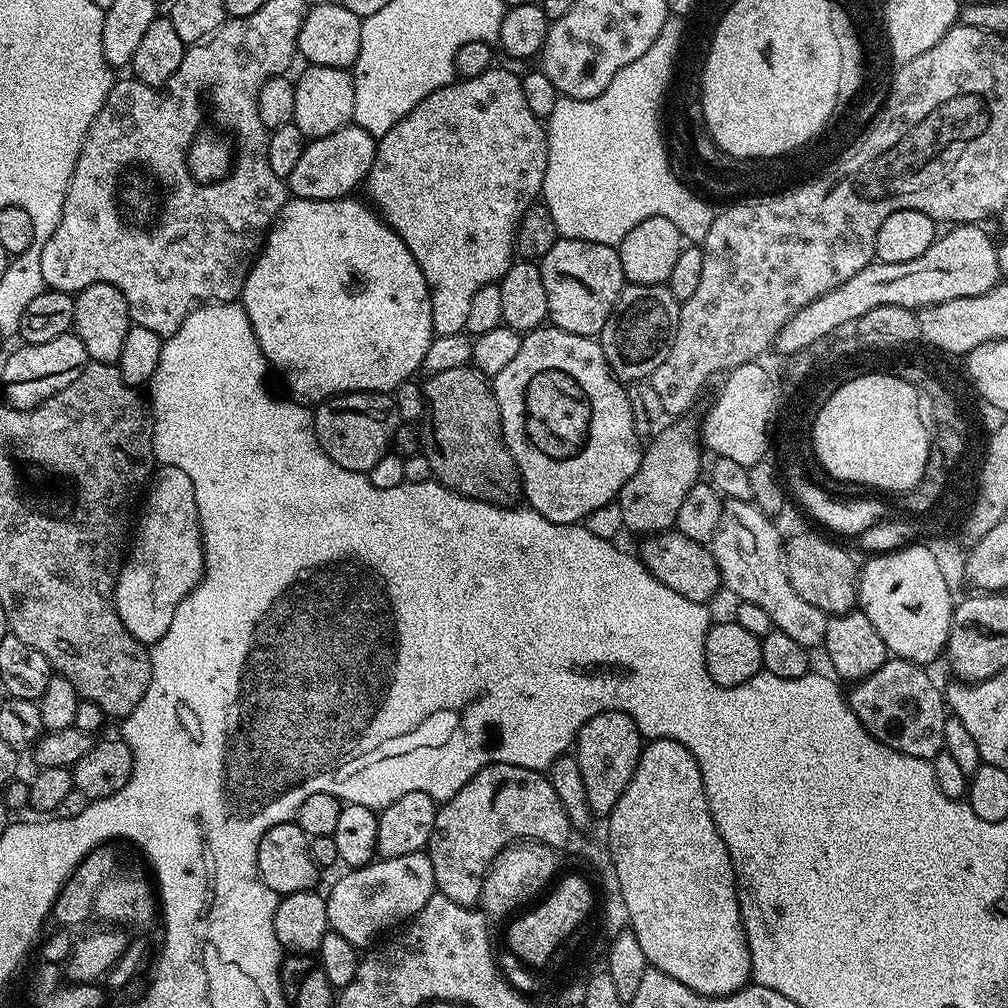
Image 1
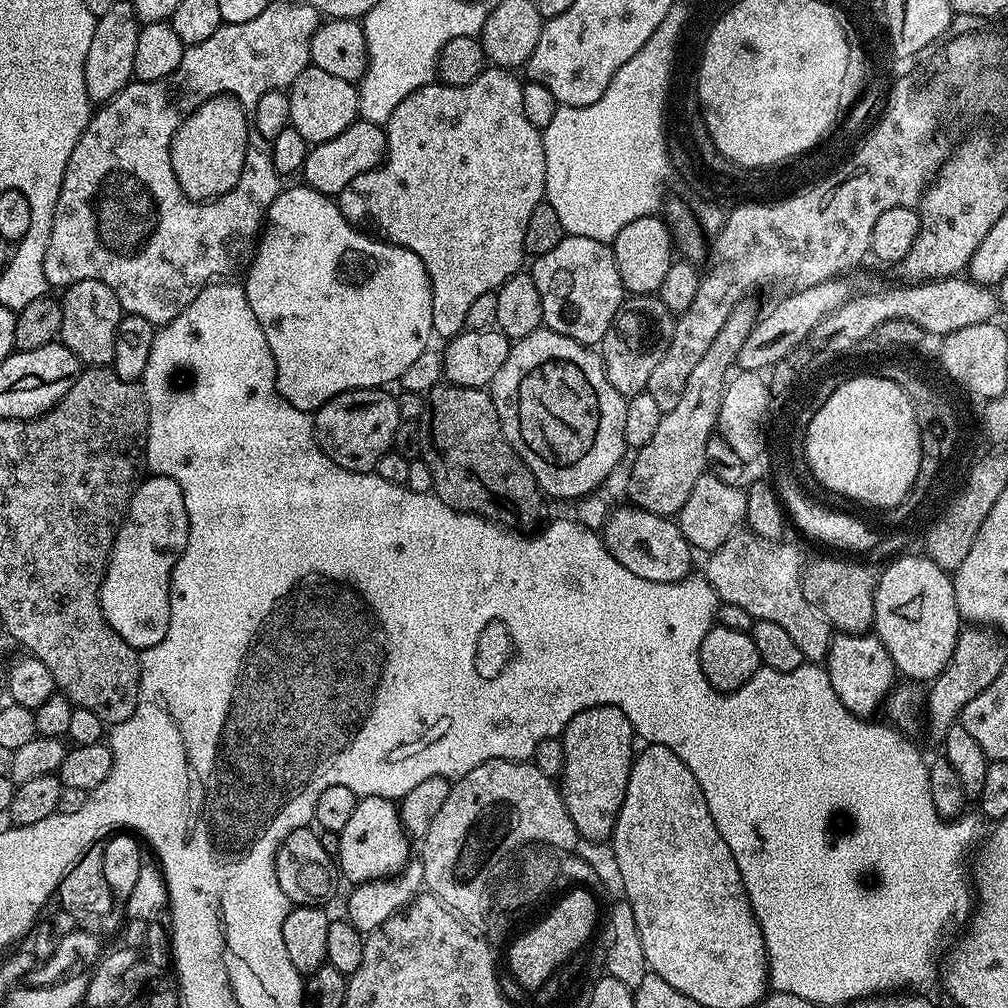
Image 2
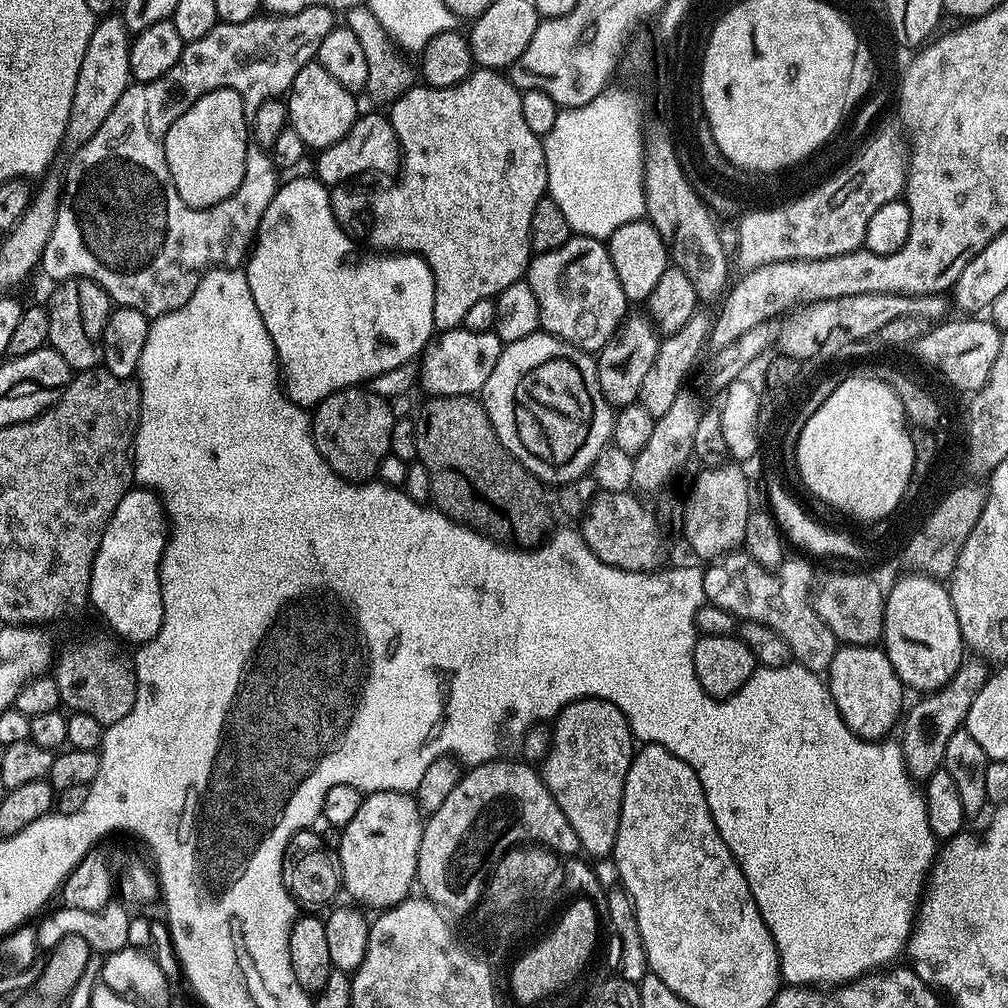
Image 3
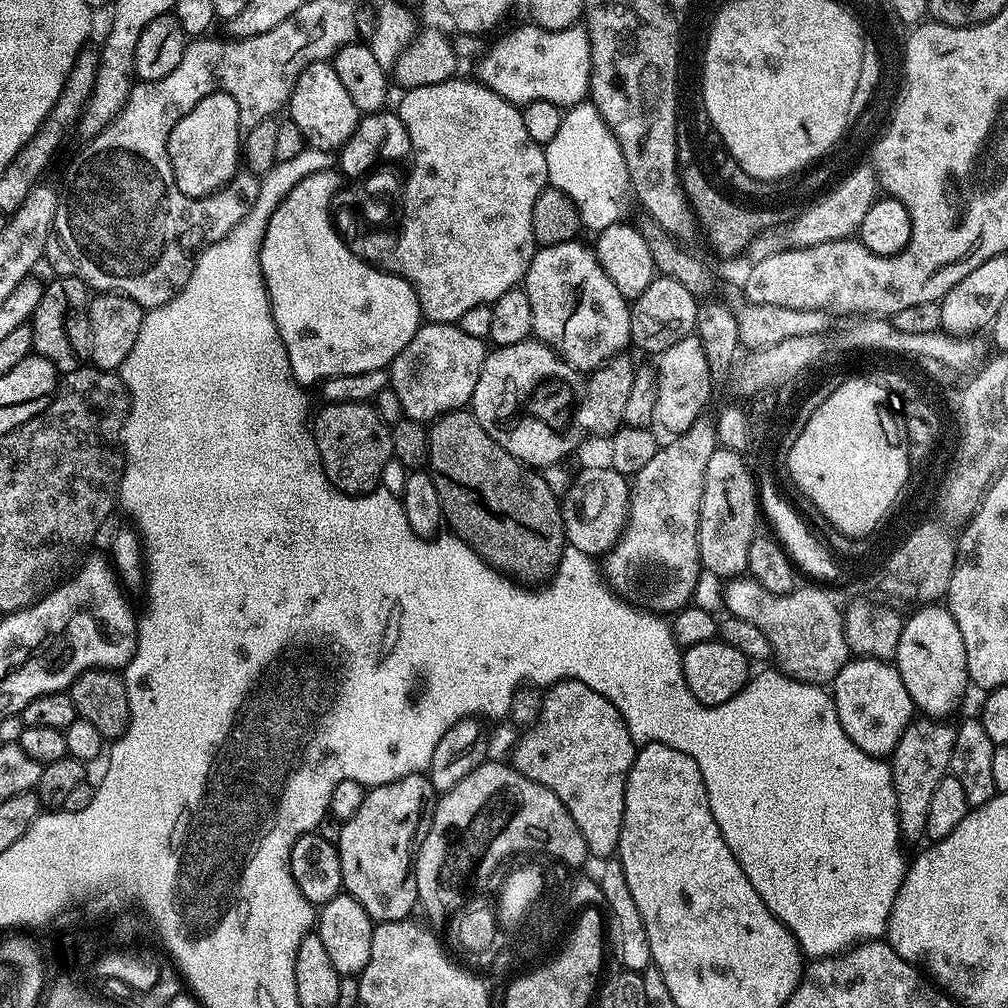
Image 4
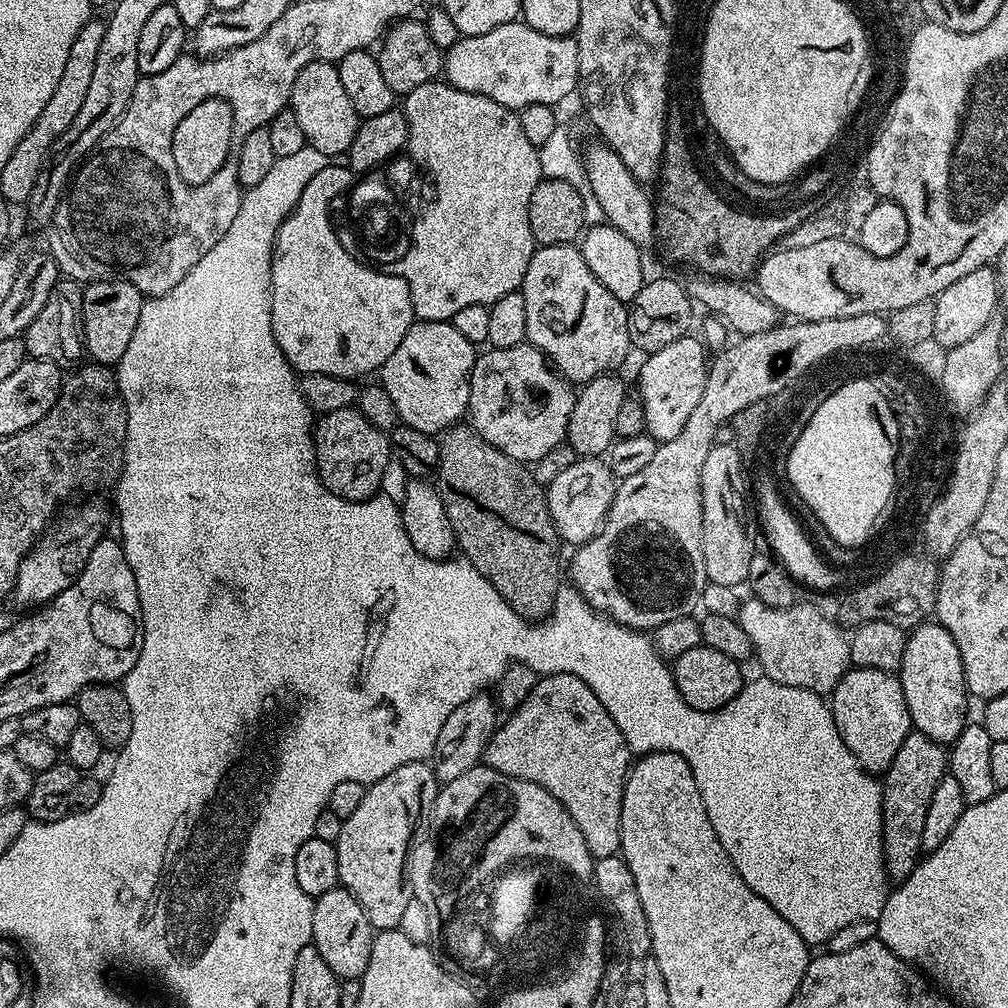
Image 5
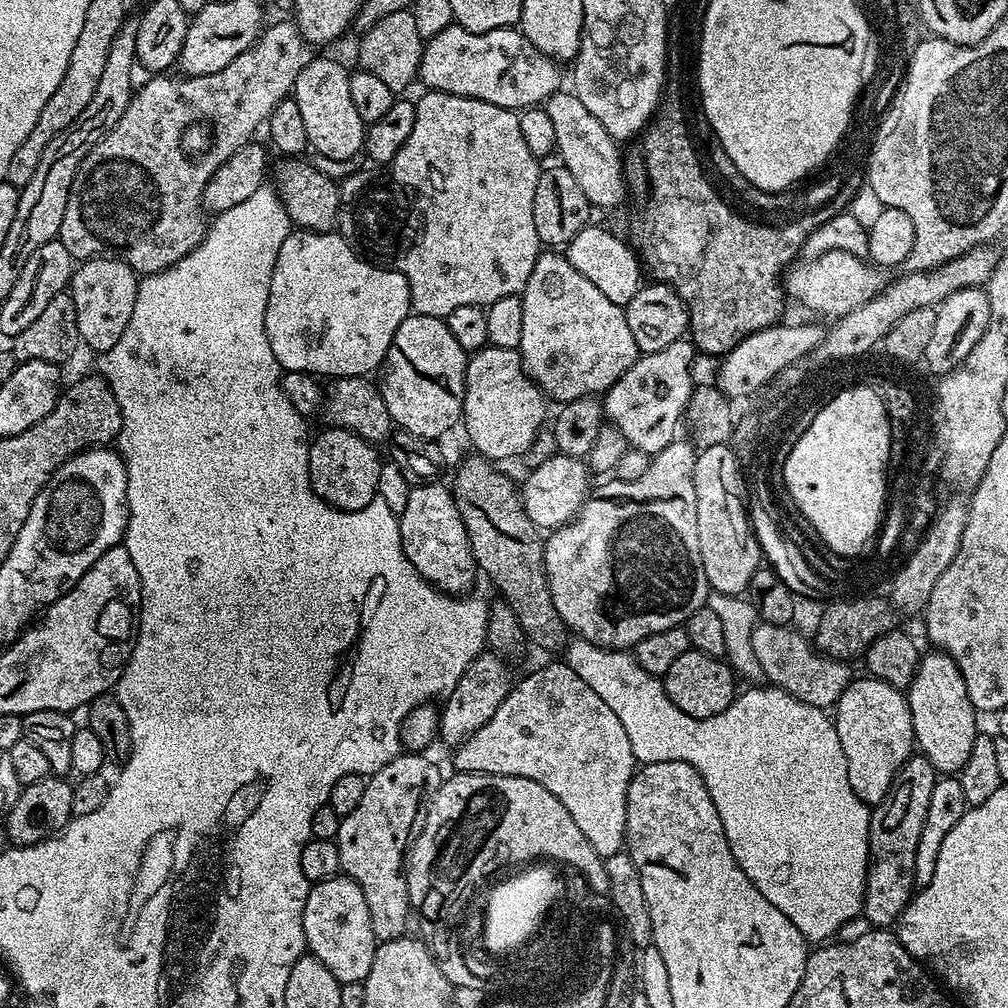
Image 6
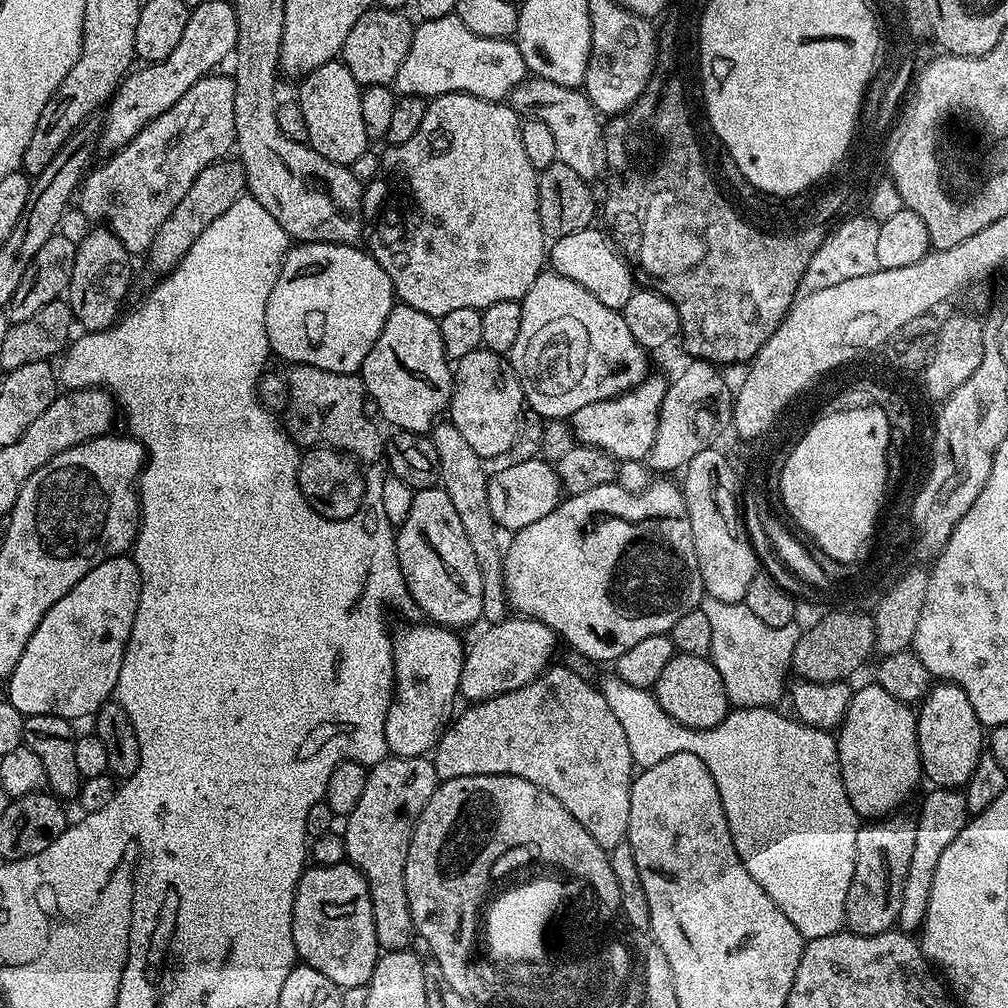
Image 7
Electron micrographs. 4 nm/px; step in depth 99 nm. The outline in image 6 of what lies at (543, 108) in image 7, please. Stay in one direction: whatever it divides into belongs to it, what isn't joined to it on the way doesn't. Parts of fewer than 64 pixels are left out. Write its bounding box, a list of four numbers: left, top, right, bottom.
[544,90,626,209]

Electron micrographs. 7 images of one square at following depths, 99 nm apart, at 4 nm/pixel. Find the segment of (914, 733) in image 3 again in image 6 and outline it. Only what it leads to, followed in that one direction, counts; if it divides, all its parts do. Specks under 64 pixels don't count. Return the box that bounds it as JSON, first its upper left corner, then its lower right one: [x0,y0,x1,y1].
[862,754,938,930]

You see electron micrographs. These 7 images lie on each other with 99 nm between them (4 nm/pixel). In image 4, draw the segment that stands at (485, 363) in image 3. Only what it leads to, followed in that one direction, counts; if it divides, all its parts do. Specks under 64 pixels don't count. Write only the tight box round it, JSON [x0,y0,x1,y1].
[390,323,488,422]

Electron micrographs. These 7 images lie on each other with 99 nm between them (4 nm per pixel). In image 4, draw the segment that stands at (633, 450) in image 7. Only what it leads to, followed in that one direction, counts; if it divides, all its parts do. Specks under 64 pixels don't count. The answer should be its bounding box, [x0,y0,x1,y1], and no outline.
[655,334,714,434]

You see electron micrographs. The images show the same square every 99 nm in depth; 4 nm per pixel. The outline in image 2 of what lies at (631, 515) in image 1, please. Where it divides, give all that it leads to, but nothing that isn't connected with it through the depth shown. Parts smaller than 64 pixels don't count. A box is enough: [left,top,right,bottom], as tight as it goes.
[628,302,758,517]

